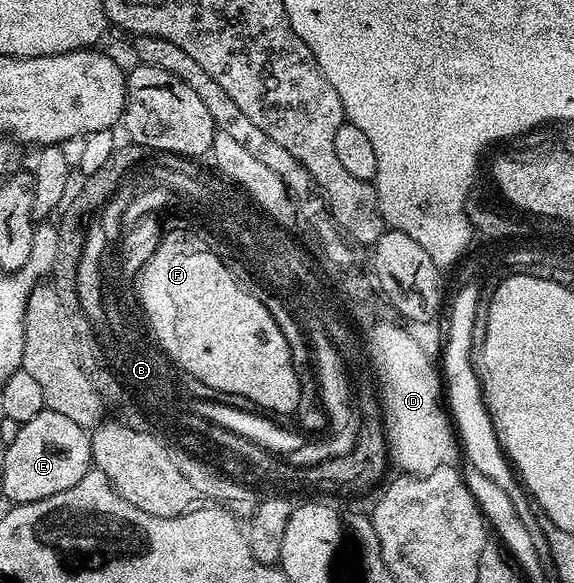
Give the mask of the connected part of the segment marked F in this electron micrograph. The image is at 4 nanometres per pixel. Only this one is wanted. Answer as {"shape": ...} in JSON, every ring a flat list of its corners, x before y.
{"shape":[[172,242,171,245,164,246,163,252,154,251,151,264,143,270,144,276,144,313,149,316,153,314,151,324,159,336,159,344,165,357,178,371,181,369,181,372,193,377,197,384,203,384,209,390,246,398,247,401,254,402,249,404,270,415,296,415,301,385,299,376,295,376,291,348,288,347,283,332,276,329,267,316,263,316,260,304,253,302,253,297,245,294,229,278,229,274,221,270,221,262,216,262,213,255,203,252,198,246,192,246,190,242]]}

